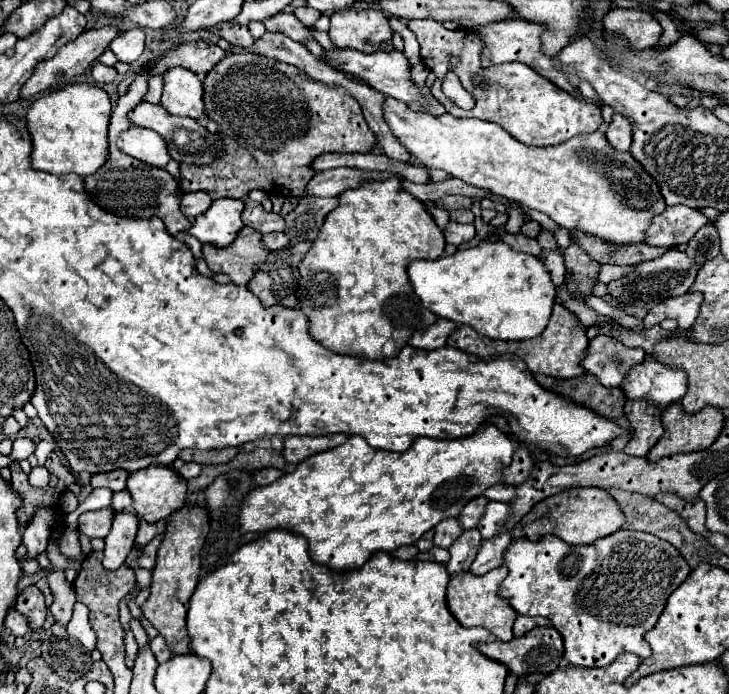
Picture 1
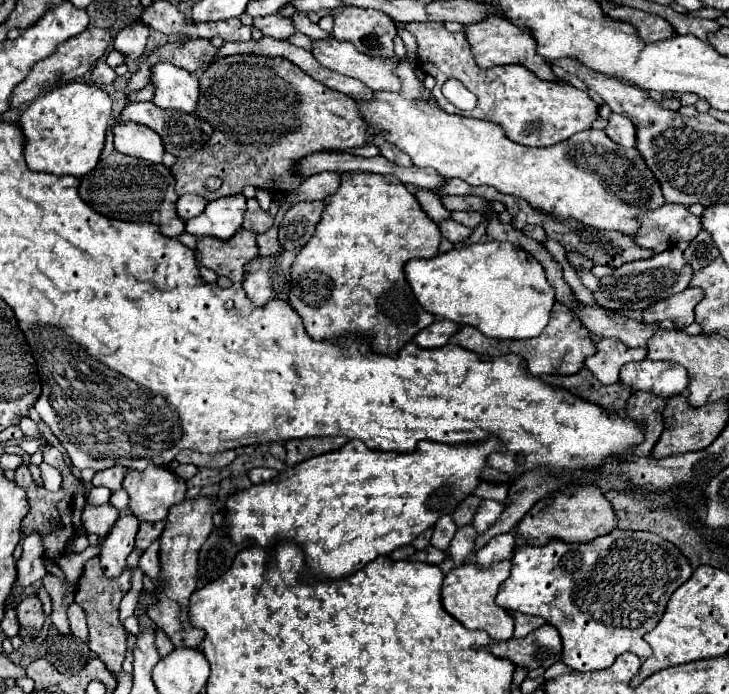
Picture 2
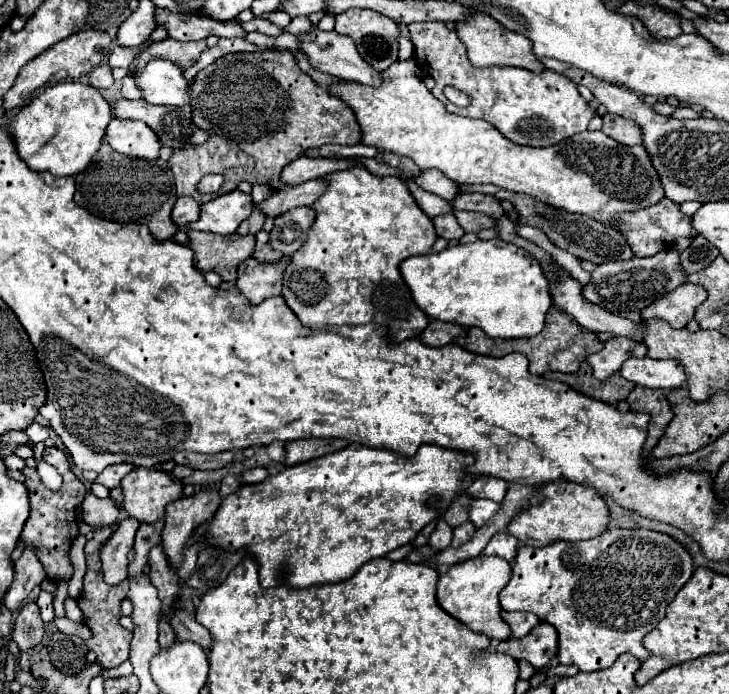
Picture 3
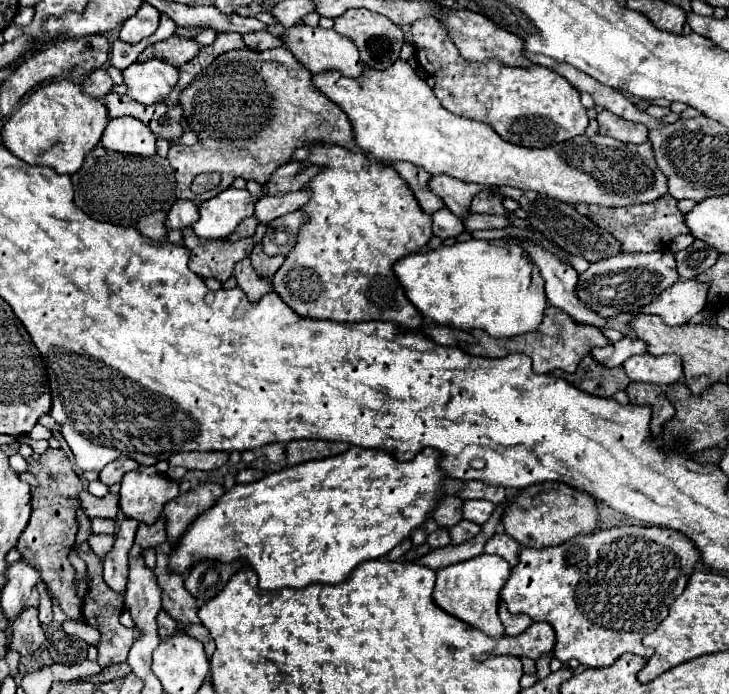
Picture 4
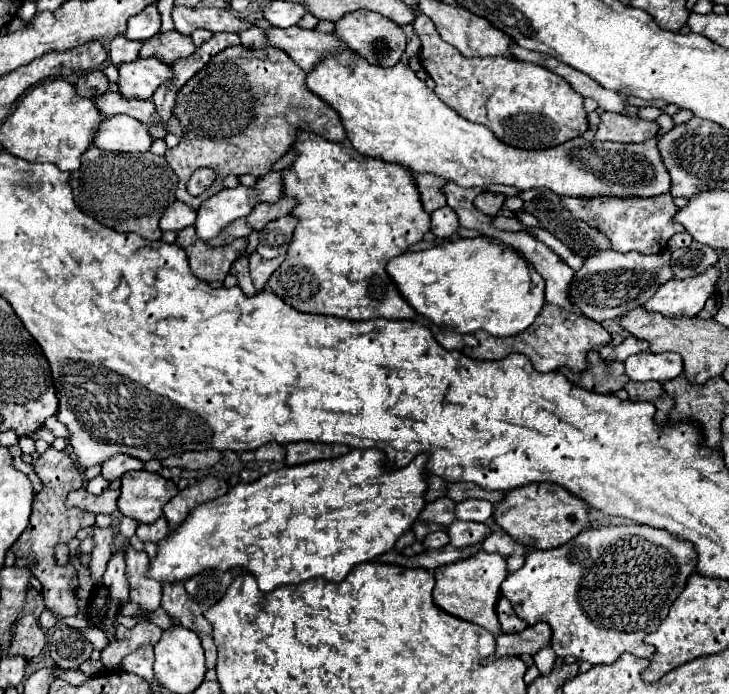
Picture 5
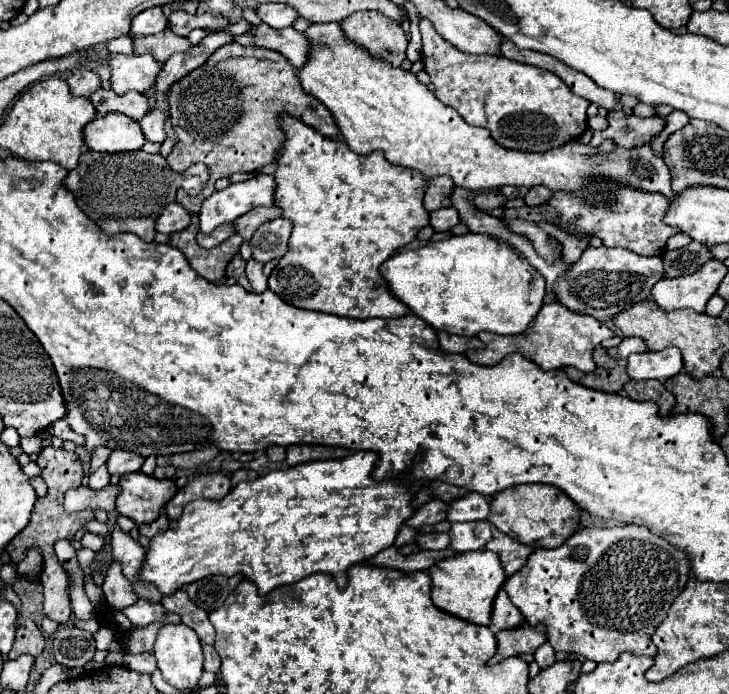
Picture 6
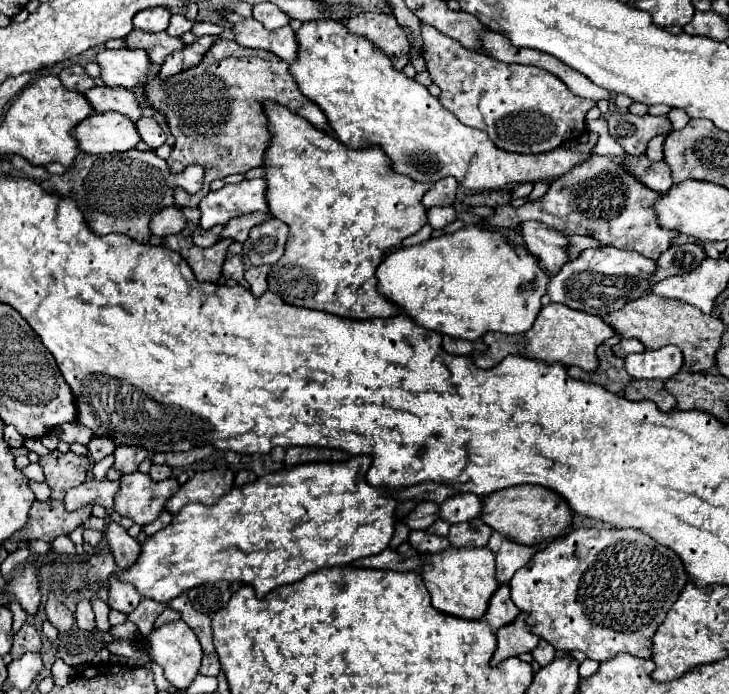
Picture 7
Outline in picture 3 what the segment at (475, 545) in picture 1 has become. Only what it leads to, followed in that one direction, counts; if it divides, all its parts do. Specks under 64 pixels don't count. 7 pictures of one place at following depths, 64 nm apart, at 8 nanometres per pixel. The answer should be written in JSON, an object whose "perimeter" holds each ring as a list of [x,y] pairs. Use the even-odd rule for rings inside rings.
{"perimeter":[[[466,522],[466,524],[460,524],[454,528],[454,540],[452,540],[452,546],[458,548],[464,540],[470,540],[476,532],[476,526],[472,522]]]}

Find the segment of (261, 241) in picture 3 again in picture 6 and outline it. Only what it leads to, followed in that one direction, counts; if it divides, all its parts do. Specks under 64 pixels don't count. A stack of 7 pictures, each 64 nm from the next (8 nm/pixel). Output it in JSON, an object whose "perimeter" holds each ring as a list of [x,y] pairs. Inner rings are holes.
{"perimeter":[[[250,260],[250,262],[246,264],[246,276],[248,276],[248,280],[250,280],[250,284],[252,284],[252,290],[254,290],[256,294],[262,294],[264,290],[268,290],[268,276],[270,276],[272,268],[276,266],[276,262],[278,262],[278,260],[260,264],[260,262],[256,262],[256,260]]]}

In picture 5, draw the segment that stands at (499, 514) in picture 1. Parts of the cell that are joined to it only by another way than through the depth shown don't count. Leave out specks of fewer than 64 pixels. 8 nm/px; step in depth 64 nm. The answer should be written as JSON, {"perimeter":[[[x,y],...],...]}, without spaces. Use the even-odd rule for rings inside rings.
{"perimeter":[[[478,498],[462,500],[454,508],[456,520],[472,520],[472,522],[488,522],[492,512],[494,506],[488,500],[478,500]]]}

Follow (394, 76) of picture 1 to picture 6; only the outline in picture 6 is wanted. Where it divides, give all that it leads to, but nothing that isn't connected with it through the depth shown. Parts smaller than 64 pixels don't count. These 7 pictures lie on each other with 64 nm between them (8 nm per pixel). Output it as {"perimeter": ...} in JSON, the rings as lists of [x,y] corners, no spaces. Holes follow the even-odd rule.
{"perimeter":[[[258,24],[258,26],[250,26],[246,32],[252,34],[252,38],[254,38],[252,42],[256,46],[280,52],[294,68],[304,66],[310,44],[308,44],[306,36],[296,32],[292,26],[274,30],[274,28],[268,28],[266,24]]]}

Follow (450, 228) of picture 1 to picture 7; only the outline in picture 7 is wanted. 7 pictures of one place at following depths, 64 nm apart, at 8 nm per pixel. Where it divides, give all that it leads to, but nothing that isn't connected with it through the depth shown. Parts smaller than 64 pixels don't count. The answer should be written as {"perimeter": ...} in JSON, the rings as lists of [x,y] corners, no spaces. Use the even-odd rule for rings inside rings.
{"perimeter":[[[440,206],[440,208],[428,208],[428,224],[432,228],[444,228],[446,224],[456,220],[456,212],[452,206]]]}

